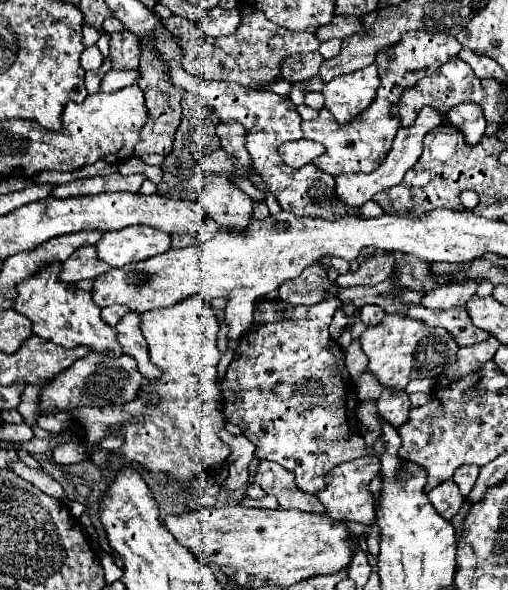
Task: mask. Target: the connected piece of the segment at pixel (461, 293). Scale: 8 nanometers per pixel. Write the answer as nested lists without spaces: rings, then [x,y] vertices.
[[[460,282],[460,284],[448,284],[440,286],[440,290],[432,290],[432,294],[424,294],[422,304],[426,308],[466,308],[466,302],[476,294],[476,284],[472,282]]]

